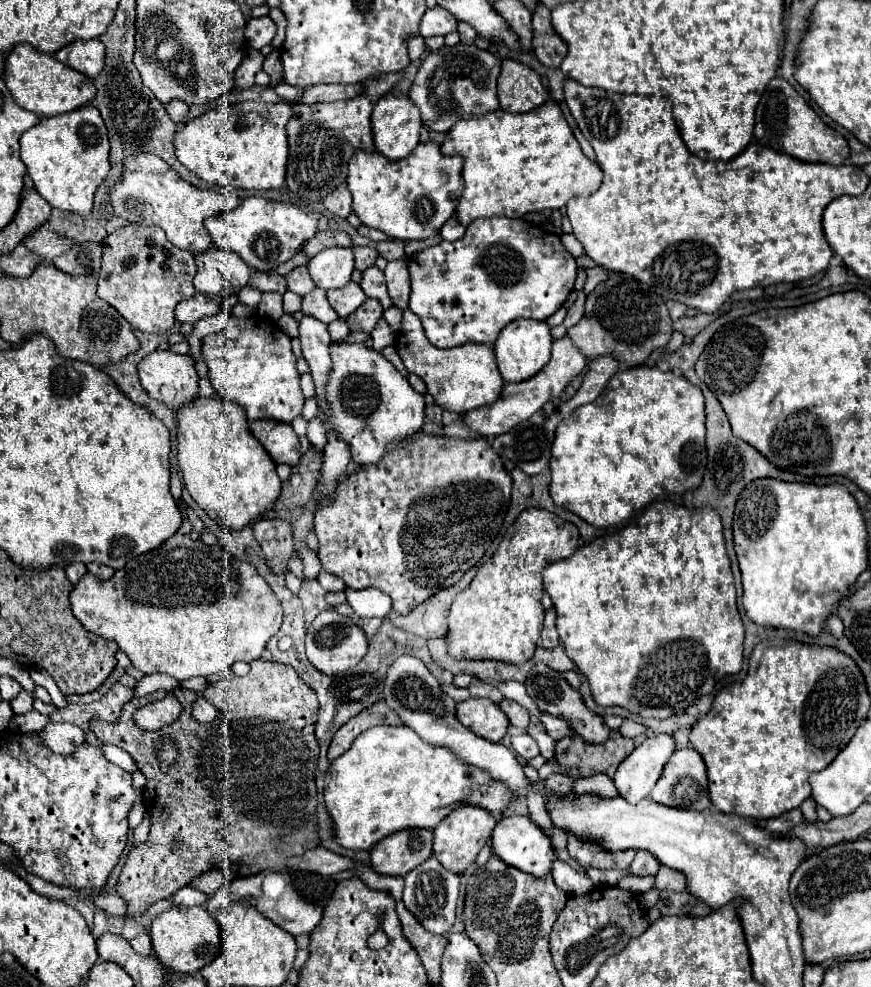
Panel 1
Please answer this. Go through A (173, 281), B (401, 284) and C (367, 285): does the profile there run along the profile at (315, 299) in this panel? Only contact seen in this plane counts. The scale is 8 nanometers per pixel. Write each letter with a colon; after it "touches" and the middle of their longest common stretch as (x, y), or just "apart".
A: apart
B: apart
C: apart

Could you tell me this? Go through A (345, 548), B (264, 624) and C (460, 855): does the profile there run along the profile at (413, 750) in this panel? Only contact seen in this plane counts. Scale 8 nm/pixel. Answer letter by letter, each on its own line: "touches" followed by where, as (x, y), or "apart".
A: apart
B: apart
C: touches (465, 803)

